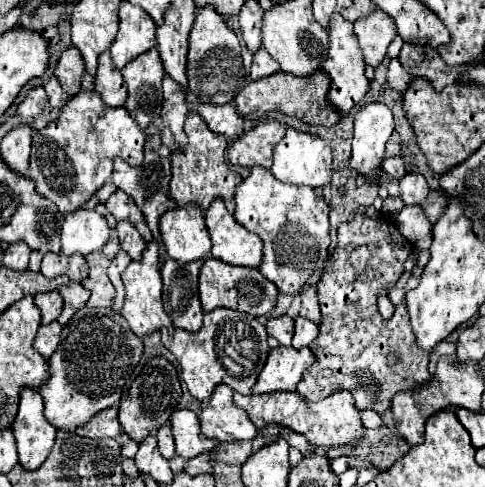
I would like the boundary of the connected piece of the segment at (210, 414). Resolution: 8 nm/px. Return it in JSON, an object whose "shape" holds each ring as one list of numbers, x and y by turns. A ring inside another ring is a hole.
{"shape":[[219,384,199,414,201,432,207,438,219,442,251,440,257,434,257,428,247,418,247,412,233,404,233,390,225,384]]}

